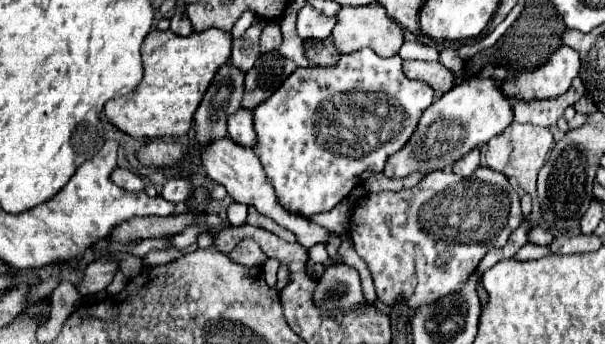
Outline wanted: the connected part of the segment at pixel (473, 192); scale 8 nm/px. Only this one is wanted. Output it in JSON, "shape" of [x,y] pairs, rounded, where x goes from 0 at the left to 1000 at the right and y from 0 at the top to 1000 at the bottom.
{"shape":[[[790,485],[777,515],[760,515],[747,497],[714,497],[684,549],[664,549],[658,561],[631,555],[592,578],[579,642],[579,689],[588,735],[605,759],[615,794],[625,869],[638,887],[651,887],[668,863],[674,892],[688,898],[757,846],[767,828],[767,811],[790,776],[793,753],[810,724],[833,718],[843,677],[863,642],[860,573],[836,509],[820,503],[810,485]]]}

